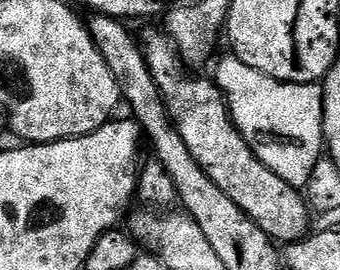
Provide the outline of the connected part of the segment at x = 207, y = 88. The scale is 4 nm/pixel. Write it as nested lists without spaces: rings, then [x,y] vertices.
[[[149,28],[139,36],[141,53],[145,56],[145,62],[151,72],[151,78],[155,80],[155,86],[161,91],[161,97],[165,100],[165,109],[169,111],[169,118],[177,125],[179,138],[183,138],[183,146],[191,150],[191,158],[199,162],[199,166],[263,230],[269,235],[269,239],[281,246],[288,246],[304,240],[310,235],[309,216],[311,209],[306,203],[306,197],[292,184],[288,184],[279,174],[275,174],[270,168],[254,154],[250,141],[246,140],[240,132],[233,126],[233,121],[229,115],[229,105],[225,103],[225,95],[217,87],[212,79],[200,80],[197,76],[188,76],[185,72],[180,72],[183,68],[181,56],[177,53],[176,45],[169,39],[164,31]]]

